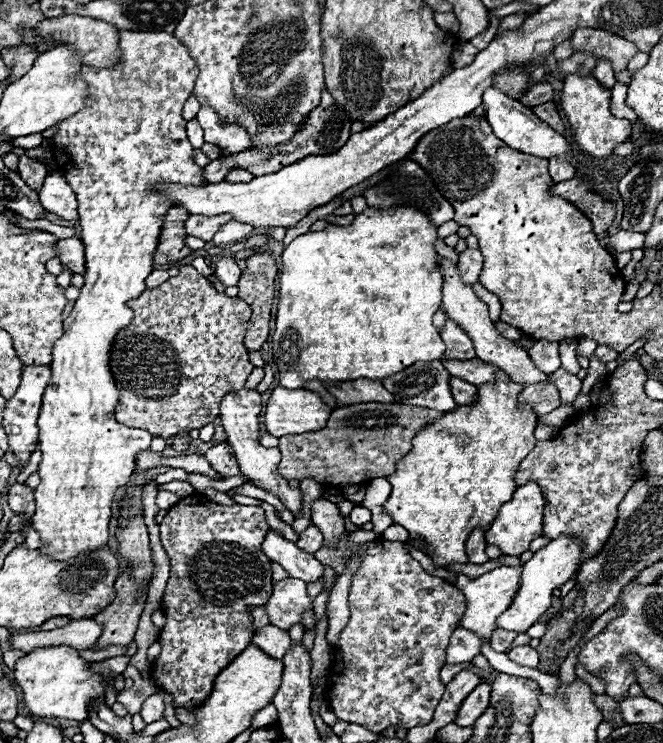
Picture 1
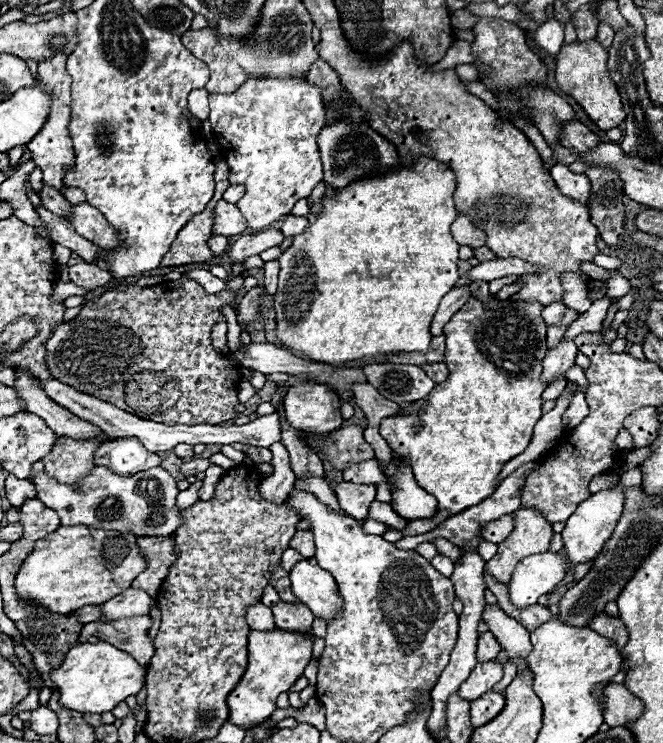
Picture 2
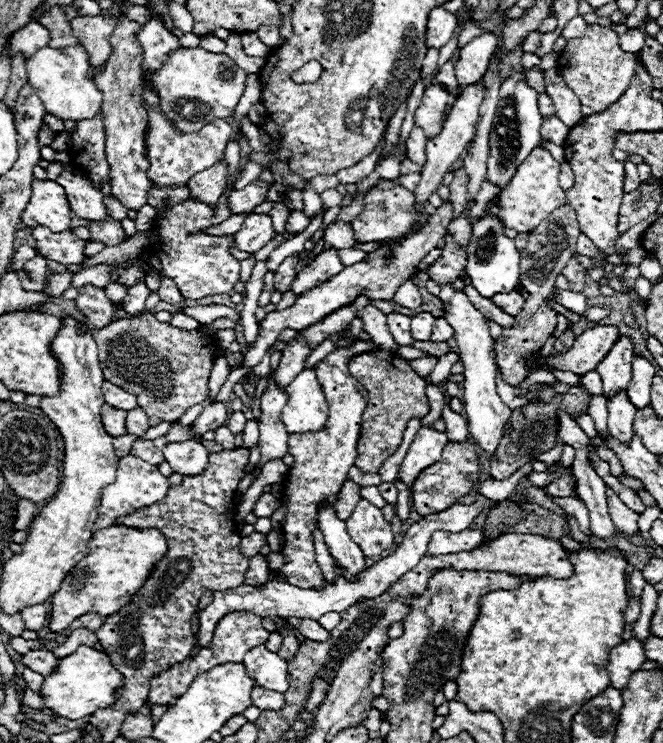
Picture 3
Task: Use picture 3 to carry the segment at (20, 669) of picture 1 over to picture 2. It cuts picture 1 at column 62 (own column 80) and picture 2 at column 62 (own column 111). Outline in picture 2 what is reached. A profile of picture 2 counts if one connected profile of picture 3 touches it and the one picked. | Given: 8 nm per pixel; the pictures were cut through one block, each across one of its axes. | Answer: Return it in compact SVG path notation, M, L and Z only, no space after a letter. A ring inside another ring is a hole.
M108 642L76 644L64 656L64 662L50 672L50 678L60 694L60 704L82 714L104 714L128 696L138 694L146 680L146 668L140 668L136 660Z

